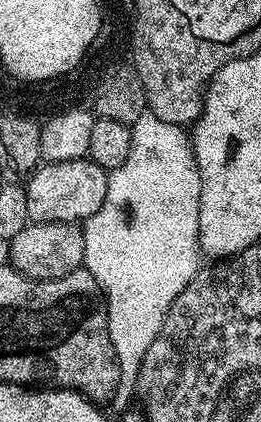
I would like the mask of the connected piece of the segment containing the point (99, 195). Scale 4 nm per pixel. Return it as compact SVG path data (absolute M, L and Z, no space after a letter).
M88 157L76 161L46 161L25 180L28 213L32 223L81 224L100 209L104 193L108 193L108 172Z

